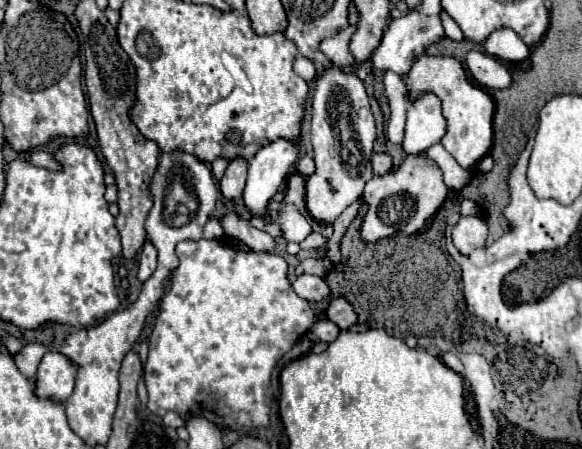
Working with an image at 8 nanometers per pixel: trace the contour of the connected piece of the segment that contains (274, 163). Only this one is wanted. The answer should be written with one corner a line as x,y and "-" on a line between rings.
277,139
263,145
249,159
249,175
243,199
251,213
263,215
267,211
269,199
279,191
281,183
287,179
291,165
299,159
299,145
301,139

